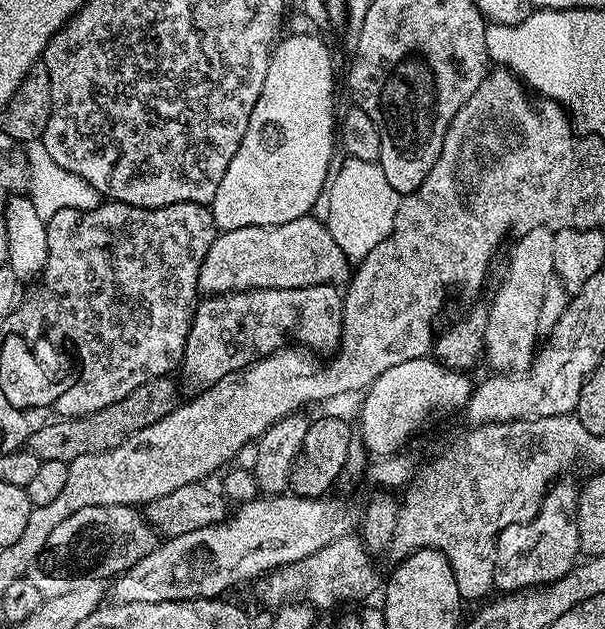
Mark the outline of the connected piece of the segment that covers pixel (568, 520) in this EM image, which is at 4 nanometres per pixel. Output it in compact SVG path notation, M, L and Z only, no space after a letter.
M559 479L551 484L550 490L546 492L546 498L542 500L542 506L538 514L531 519L531 521L525 521L523 525L513 525L504 530L498 537L498 550L496 551L496 567L494 568L494 589L501 591L506 595L514 595L519 591L529 591L535 587L543 587L550 585L553 581L558 581L566 574L569 569L573 569L576 562L580 557L580 550L578 547L578 523L575 514L578 512L578 495L580 492L579 486L573 485L572 482L566 481L570 479Z

